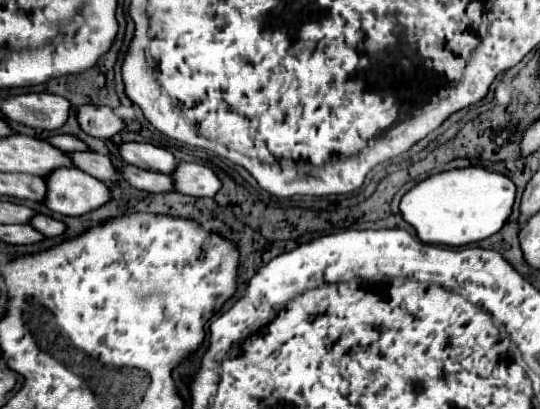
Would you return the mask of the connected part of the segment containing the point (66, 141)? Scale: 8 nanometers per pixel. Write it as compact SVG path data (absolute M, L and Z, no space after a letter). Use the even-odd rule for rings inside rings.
M57 134L57 136L49 136L45 138L47 142L51 142L51 146L63 150L63 152L79 152L79 150L89 150L87 144L83 140L79 140L73 134Z

